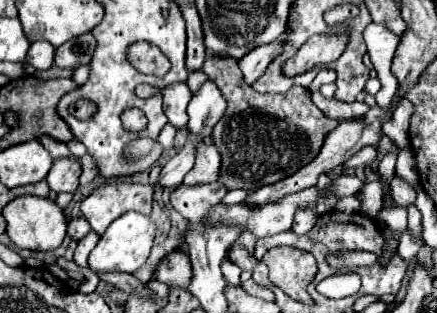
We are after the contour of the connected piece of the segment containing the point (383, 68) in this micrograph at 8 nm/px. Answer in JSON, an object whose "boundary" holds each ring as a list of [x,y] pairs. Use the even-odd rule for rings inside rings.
{"boundary":[[[369,23],[367,29],[363,31],[363,37],[367,43],[367,51],[371,55],[371,63],[381,81],[381,89],[375,95],[377,105],[389,107],[391,97],[397,91],[397,79],[391,73],[391,61],[393,61],[395,49],[399,45],[399,39],[387,27],[377,25],[377,23]]]}

